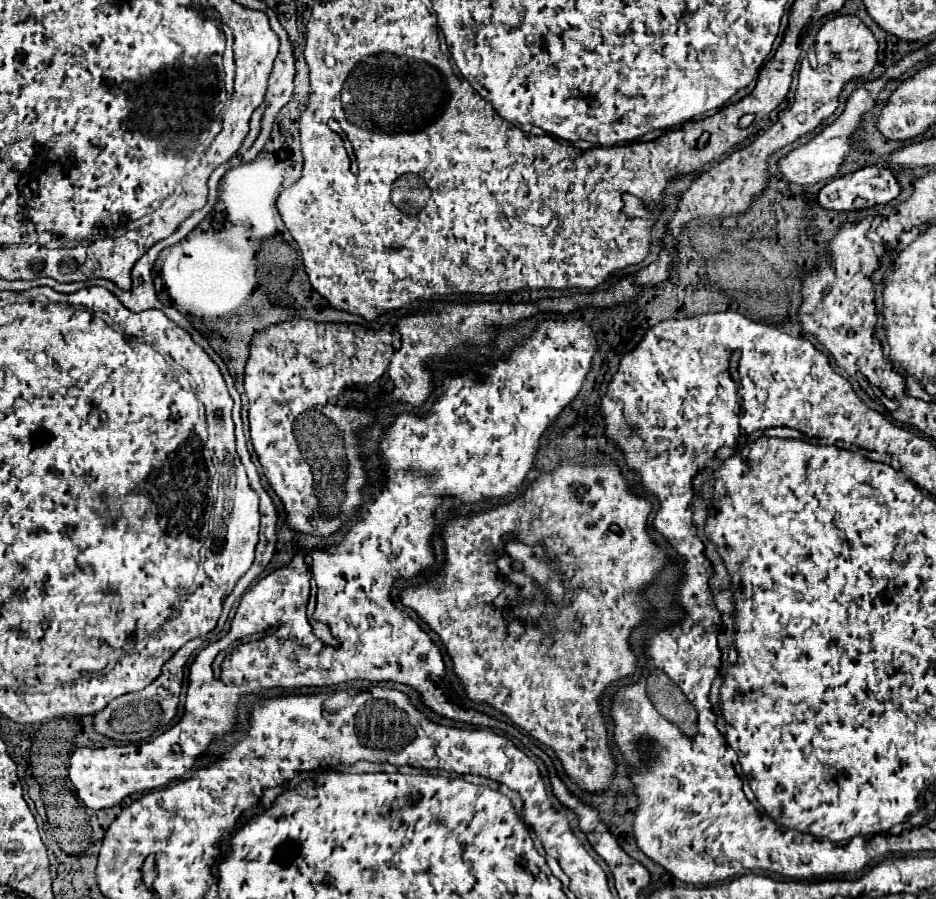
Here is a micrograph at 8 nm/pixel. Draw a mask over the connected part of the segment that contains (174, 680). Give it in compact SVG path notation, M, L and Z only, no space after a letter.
M194 640L184 644L162 668L162 674L144 690L140 692L130 692L124 694L116 700L112 700L102 712L98 712L94 716L94 726L100 734L120 740L120 742L140 742L140 740L150 740L152 736L162 734L172 718L178 712L178 696L180 696L180 684L182 684L182 676L184 676L184 666L188 662L188 658L194 654Z

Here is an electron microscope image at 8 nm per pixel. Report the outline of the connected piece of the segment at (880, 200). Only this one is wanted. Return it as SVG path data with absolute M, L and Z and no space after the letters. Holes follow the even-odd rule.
M866 166L828 182L820 190L818 202L826 210L862 210L876 204L888 204L898 198L898 194L900 184L886 166ZM856 200L862 200L864 204L856 208Z

